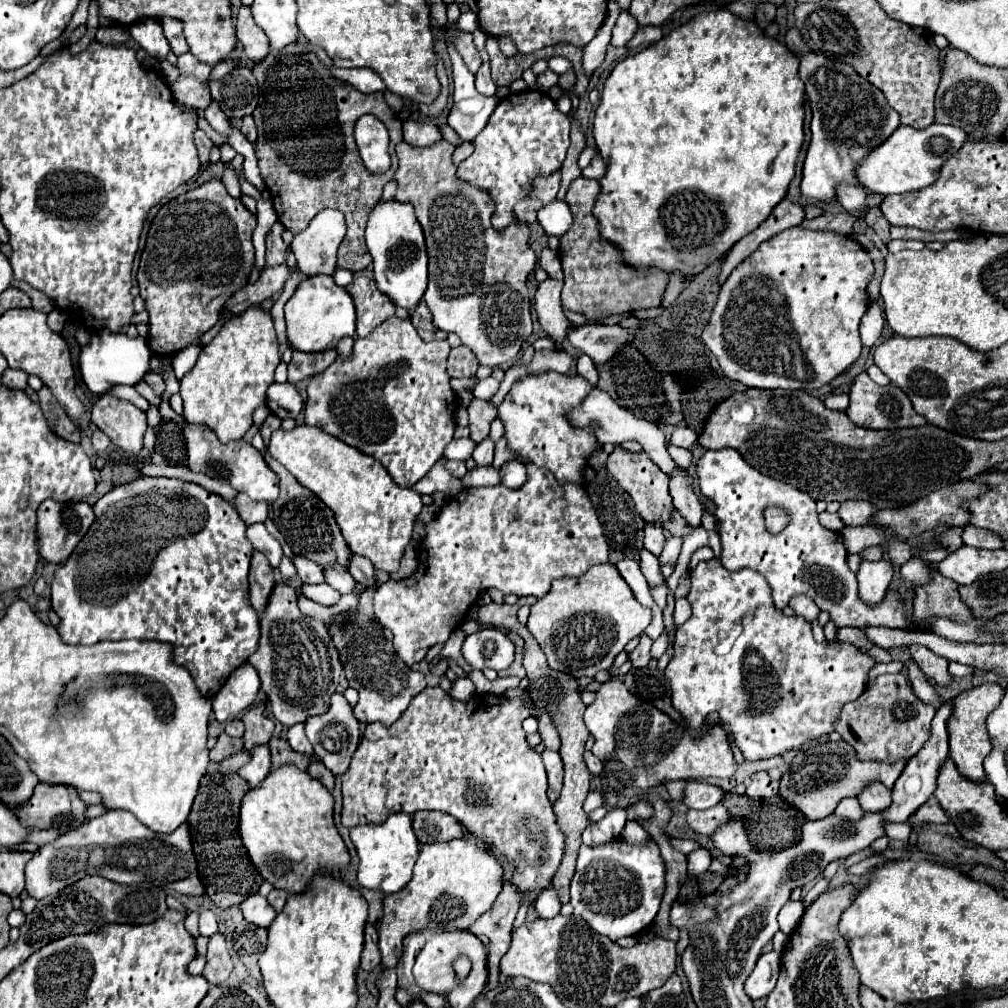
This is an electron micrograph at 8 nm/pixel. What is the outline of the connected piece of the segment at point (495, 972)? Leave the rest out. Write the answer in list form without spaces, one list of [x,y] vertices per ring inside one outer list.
[[[505,883],[493,907],[467,929],[477,937],[487,937],[489,989],[495,989],[499,985],[499,961],[509,947],[517,909],[519,909],[519,893],[511,883]]]

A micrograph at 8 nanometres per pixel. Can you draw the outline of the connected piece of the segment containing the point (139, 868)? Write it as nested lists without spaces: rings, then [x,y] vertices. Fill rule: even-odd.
[[[107,811],[99,817],[89,819],[79,829],[65,833],[55,843],[39,847],[33,853],[33,859],[27,863],[25,875],[25,889],[35,899],[43,899],[51,893],[57,893],[65,885],[83,879],[83,875],[101,875],[121,885],[149,881],[157,887],[183,895],[205,893],[205,887],[201,885],[197,875],[187,823],[183,823],[171,835],[157,835],[149,831],[143,823],[139,823],[133,815],[129,815],[129,811]]]

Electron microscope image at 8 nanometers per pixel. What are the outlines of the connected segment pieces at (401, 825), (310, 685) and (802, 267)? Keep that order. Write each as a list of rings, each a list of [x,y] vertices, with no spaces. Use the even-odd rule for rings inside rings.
[[[405,813],[391,815],[383,825],[361,825],[351,829],[351,841],[359,855],[359,885],[377,889],[385,895],[401,891],[413,877],[413,865],[419,855],[419,841],[411,827],[411,817]]]
[[[277,583],[273,587],[261,615],[259,649],[249,657],[249,663],[261,677],[261,689],[271,703],[273,717],[287,727],[329,711],[329,699],[339,685],[343,669],[325,623],[301,613],[297,599],[299,593],[295,587],[287,583]]]
[[[801,225],[789,227],[763,241],[755,253],[735,267],[719,291],[701,339],[715,355],[723,375],[745,387],[819,389],[845,373],[861,355],[859,323],[869,307],[865,295],[873,273],[873,259],[855,239],[833,231],[805,229]]]

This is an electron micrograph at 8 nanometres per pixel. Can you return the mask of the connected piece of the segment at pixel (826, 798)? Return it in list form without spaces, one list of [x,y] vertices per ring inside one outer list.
[[[821,743],[805,753],[797,753],[793,763],[787,767],[787,771],[781,775],[779,781],[779,797],[787,803],[793,805],[797,811],[805,815],[805,819],[823,819],[833,813],[837,803],[843,797],[857,797],[859,791],[865,787],[869,781],[881,781],[885,787],[893,787],[897,777],[901,775],[905,763],[873,763],[873,761],[859,761],[855,759],[855,751],[843,743]]]

